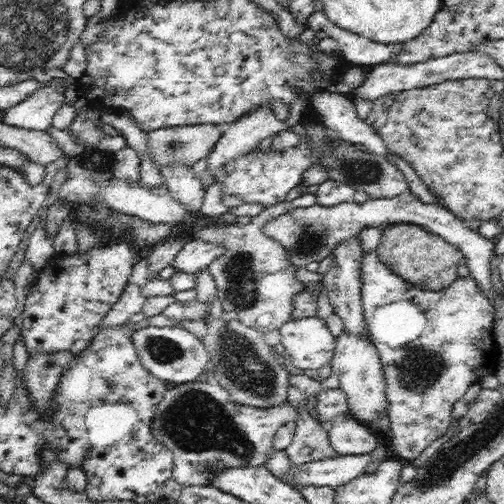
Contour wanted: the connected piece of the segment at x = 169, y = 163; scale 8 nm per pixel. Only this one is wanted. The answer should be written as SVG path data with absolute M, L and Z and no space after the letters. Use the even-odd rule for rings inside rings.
M214 122L168 126L147 133L140 154L144 155L144 160L152 162L152 165L162 172L164 169L192 169L196 162L208 158L221 136L222 130Z

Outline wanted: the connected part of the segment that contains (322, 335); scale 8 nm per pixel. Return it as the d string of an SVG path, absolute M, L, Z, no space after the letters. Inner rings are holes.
M317 315L290 320L283 323L281 330L281 343L285 351L283 356L296 368L304 371L317 371L322 366L330 364L335 355L337 336L330 330L328 323Z

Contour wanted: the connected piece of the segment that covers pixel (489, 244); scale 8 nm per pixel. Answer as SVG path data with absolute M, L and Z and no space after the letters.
M410 191L403 192L396 198L368 199L364 203L343 202L329 207L317 202L313 206L293 208L266 222L261 228L261 234L284 246L296 266L306 267L313 260L321 261L328 257L340 241L352 234L359 234L370 227L385 229L397 224L422 227L456 246L467 258L466 265L470 269L470 275L486 292L490 293L492 275L489 258L495 251L496 241L482 236L475 226L457 217L450 209L426 204Z

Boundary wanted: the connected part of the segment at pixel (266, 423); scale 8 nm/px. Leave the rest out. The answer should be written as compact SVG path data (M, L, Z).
M199 379L192 383L177 383L168 389L156 406L151 425L153 438L173 455L171 479L180 486L210 485L222 472L264 468L270 464L272 444L284 422L296 420L296 409L289 403L273 409L257 409L236 404L217 382Z

